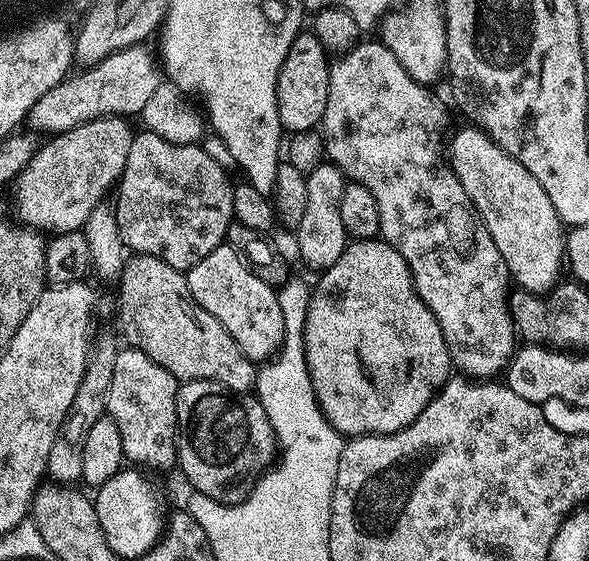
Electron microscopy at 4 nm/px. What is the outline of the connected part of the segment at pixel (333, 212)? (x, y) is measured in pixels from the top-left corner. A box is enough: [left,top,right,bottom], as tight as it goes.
[293,163,349,271]

